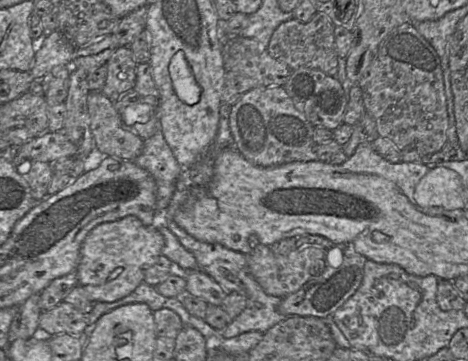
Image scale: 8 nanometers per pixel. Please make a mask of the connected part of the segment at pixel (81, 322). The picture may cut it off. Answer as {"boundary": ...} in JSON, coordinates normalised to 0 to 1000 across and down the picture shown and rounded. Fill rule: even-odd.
{"boundary":[[[139,834],[92,861],[83,884],[83,906],[109,928],[169,928],[186,903],[186,875]]]}

